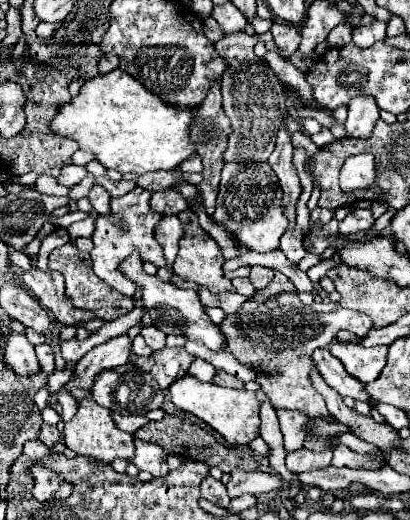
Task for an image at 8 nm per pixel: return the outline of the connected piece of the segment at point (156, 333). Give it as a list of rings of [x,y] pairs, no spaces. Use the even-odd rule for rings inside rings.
[[[143,327],[141,329],[141,337],[145,339],[145,343],[153,351],[161,351],[165,347],[165,339],[167,339],[167,335],[163,331],[159,331],[157,327]]]

